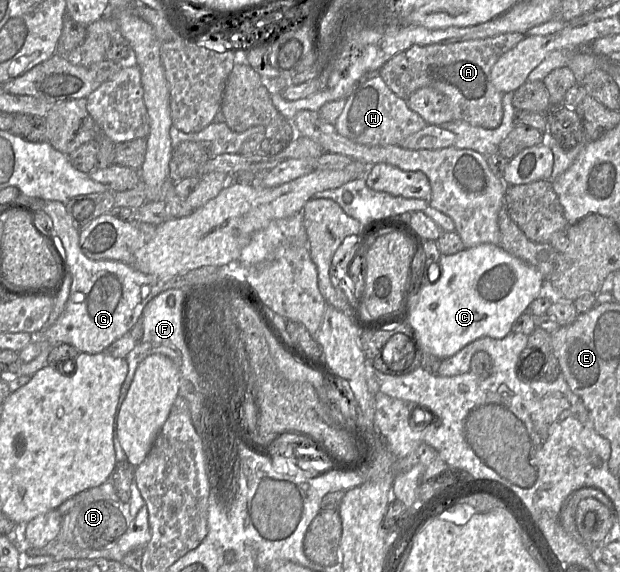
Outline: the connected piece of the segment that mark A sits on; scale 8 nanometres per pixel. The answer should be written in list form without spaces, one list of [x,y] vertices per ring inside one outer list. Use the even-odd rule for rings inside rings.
[[[514,32],[449,44],[413,45],[385,63],[379,70],[379,75],[389,89],[404,101],[416,90],[431,87],[446,97],[453,120],[495,129],[503,118],[503,93],[492,84],[490,72],[498,59],[523,38],[524,34]]]

